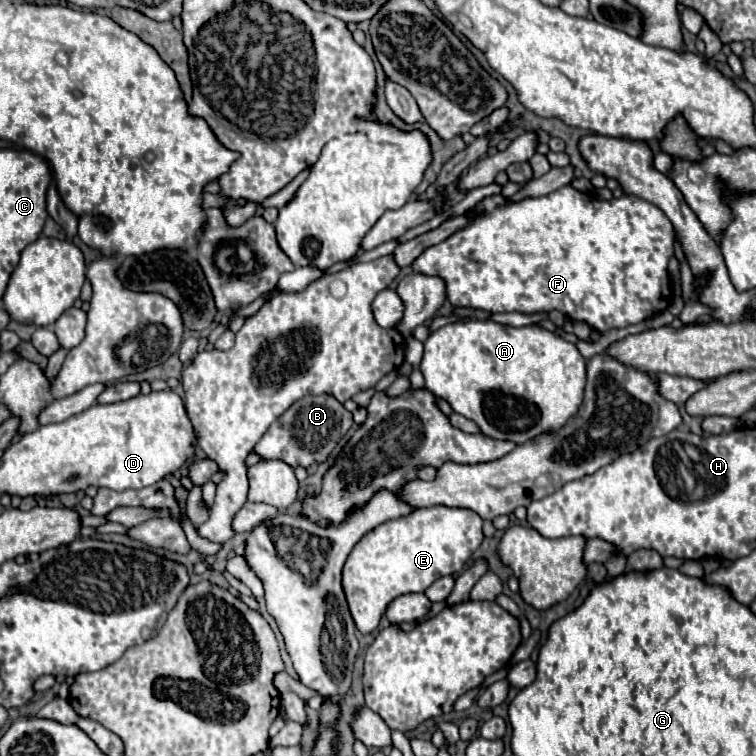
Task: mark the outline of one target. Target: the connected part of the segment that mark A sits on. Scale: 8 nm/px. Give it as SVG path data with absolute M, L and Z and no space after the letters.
M491 320L457 322L435 330L425 342L419 370L423 372L425 388L447 400L457 414L473 420L481 434L495 440L511 440L515 444L529 442L539 434L547 434L547 430L559 430L559 426L579 410L587 380L585 358L575 344L539 326L513 328Z

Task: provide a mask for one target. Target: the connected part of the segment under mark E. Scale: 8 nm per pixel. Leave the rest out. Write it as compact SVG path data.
M431 506L431 508L417 508L403 518L387 520L387 522L375 526L375 530L369 530L355 544L355 548L351 550L351 554L345 562L345 568L343 568L343 590L345 590L349 610L351 610L351 616L357 624L357 628L363 634L373 632L379 626L379 620L385 614L387 604L393 598L397 598L401 594L409 594L409 592L425 592L435 580L449 576L449 574L451 576L459 574L463 570L463 566L467 564L467 560L471 558L471 554L483 542L481 526L483 526L483 520L473 510Z

